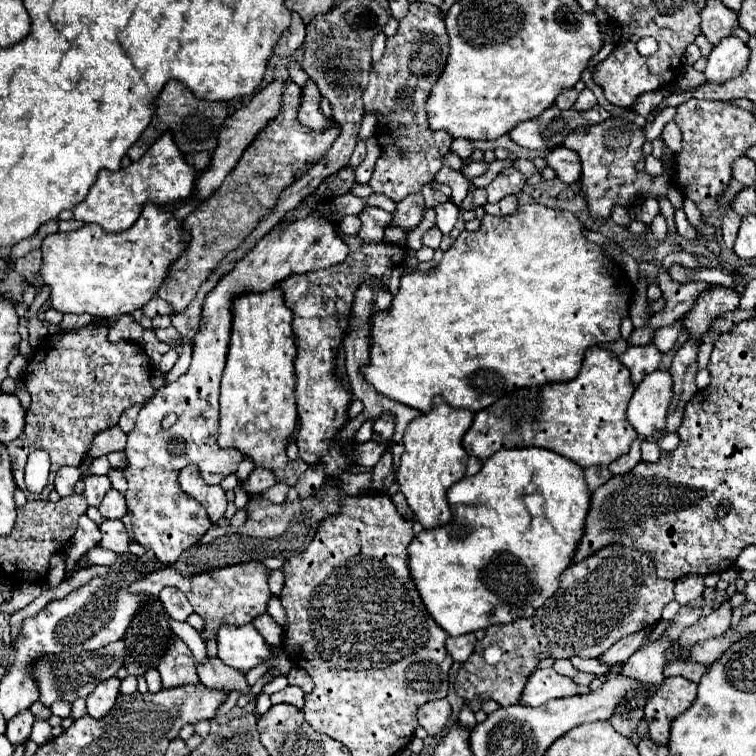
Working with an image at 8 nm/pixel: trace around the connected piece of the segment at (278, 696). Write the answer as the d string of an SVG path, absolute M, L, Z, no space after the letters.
M286 686L284 690L272 694L270 700L272 700L272 704L286 702L286 704L292 704L296 708L302 708L304 706L304 690L298 688L298 686Z

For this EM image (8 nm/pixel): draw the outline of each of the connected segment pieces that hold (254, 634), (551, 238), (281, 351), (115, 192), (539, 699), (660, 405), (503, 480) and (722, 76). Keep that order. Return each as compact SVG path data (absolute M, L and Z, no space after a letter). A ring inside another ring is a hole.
M224 624L218 630L218 658L236 670L248 672L256 664L270 660L280 672L290 672L292 662L286 654L272 656L270 646L266 640L262 640L260 632L252 624L244 626L232 626Z
M528 204L520 206L510 216L490 216L486 214L482 220L480 230L476 232L462 232L458 240L452 244L452 248L442 256L438 266L430 268L428 272L414 272L406 274L400 280L400 290L396 298L392 300L392 310L378 312L372 316L372 348L370 348L370 364L362 368L364 378L382 394L388 396L400 404L406 404L410 408L416 408L420 412L428 412L432 406L434 396L442 396L450 406L454 408L468 408L472 412L484 410L490 404L494 404L498 398L508 394L516 388L530 388L530 386L542 386L542 384L554 384L554 382L570 382L578 376L584 352L590 346L598 346L604 342L616 342L620 338L620 324L622 318L630 314L630 302L632 302L632 282L626 276L624 268L616 262L610 262L600 246L588 242L588 238L582 234L584 224L568 210L554 210L542 204Z
M278 288L264 294L238 296L232 310L232 340L220 390L218 446L236 448L258 468L272 472L284 470L288 464L288 438L298 422L294 400L296 340L292 332L292 310L286 308Z
M168 132L158 138L148 148L148 152L140 160L132 162L128 168L120 168L118 172L100 170L88 196L74 206L74 218L86 224L100 224L106 232L122 232L138 220L146 202L172 204L190 198L194 194L192 190L196 178L198 172L186 162L184 154L178 150L172 140L172 134Z
M538 668L528 678L520 696L520 704L536 708L546 704L548 700L572 696L576 694L576 688L578 684L574 684L568 676L556 674L552 668L542 668L542 670Z
M656 370L648 374L634 390L626 418L640 436L654 436L666 424L666 412L672 398L670 372Z
M516 448L500 450L490 456L476 476L462 478L448 490L452 510L450 524L424 530L414 522L417 536L408 548L410 568L430 616L450 636L530 618L560 588L562 572L574 562L576 548L584 536L590 496L592 492L584 480L582 466L550 450Z
M726 36L720 40L708 56L708 64L704 68L706 80L724 82L740 76L750 60L750 48L736 36Z

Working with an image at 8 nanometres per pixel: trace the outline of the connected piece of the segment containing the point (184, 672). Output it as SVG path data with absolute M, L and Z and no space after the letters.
M176 634L170 636L168 648L158 662L158 672L162 674L164 688L200 682L194 668L194 656L190 648L184 644L184 640Z

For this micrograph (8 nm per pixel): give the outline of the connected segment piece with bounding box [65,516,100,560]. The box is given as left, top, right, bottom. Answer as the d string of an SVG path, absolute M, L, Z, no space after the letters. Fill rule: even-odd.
M80 516L76 534L72 536L72 540L70 540L70 544L68 544L68 548L65 551L68 554L68 558L80 560L90 548L94 548L98 544L100 544L98 526L88 516Z

